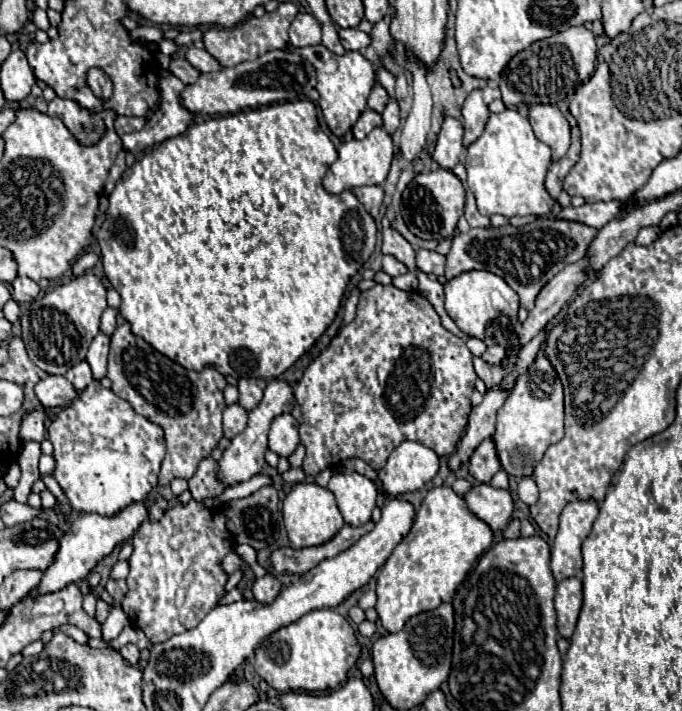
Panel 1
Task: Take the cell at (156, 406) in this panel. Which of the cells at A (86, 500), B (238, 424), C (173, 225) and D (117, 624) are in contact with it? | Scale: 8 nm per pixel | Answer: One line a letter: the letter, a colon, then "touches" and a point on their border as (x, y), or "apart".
A: touches (148, 420)
B: touches (222, 423)
C: touches (167, 356)
D: apart

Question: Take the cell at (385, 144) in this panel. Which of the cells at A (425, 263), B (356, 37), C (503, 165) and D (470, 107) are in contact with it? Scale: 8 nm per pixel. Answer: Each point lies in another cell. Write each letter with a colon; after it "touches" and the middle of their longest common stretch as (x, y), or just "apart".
A: apart
B: apart
C: apart
D: apart

